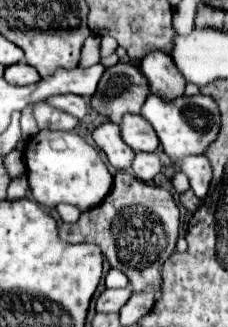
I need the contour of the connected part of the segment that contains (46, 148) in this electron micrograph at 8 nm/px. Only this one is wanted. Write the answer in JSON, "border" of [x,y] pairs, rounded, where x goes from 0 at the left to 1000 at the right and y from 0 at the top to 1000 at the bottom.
{"border":[[[175,401],[123,425],[105,456],[114,535],[132,554],[140,602],[202,633],[246,633],[254,621],[307,621],[351,645],[421,633],[482,590],[491,535],[430,462],[395,450],[351,413],[298,401]]]}

